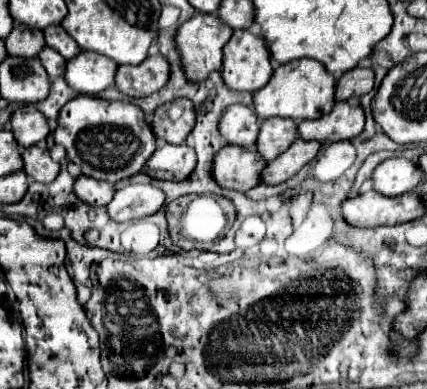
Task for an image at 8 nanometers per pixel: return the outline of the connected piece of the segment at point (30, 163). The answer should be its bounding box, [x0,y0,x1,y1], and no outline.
[22,146,60,182]

